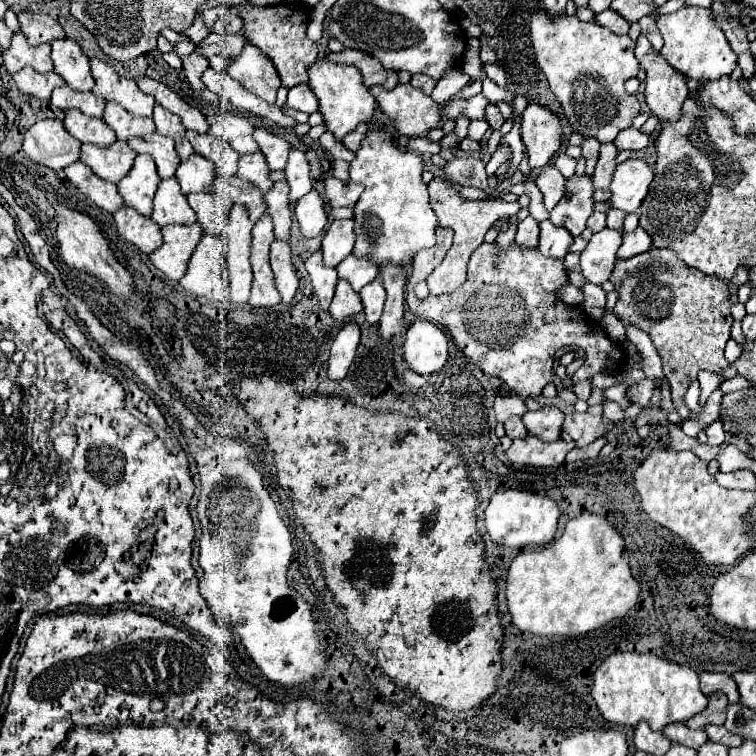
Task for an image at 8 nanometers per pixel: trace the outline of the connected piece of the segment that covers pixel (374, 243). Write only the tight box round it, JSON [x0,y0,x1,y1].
[351,133,437,267]

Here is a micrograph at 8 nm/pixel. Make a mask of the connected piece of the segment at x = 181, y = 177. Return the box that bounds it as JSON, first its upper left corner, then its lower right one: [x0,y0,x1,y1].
[175,155,213,195]

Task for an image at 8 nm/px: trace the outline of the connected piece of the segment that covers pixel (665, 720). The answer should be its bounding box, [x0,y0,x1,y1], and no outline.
[591,653,707,731]

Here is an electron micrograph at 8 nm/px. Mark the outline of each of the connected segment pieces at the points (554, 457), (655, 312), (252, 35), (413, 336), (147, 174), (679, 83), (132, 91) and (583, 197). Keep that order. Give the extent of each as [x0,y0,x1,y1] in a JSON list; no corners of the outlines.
[[507,435,573,467],[609,249,733,417],[241,5,317,89],[403,319,447,375],[117,155,159,217],[635,33,689,123],[91,59,153,117],[549,175,593,237]]

